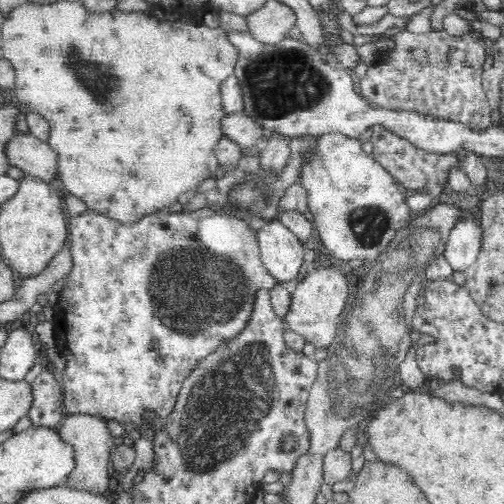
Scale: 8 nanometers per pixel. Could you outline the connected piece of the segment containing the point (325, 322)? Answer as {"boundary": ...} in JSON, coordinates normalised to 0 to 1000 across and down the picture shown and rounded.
{"boundary":[[[627,532],[597,558],[577,565],[579,601],[563,637],[569,651],[589,659],[607,677],[627,688],[649,688],[669,671],[675,655],[677,623],[696,581],[687,544],[667,532]]]}

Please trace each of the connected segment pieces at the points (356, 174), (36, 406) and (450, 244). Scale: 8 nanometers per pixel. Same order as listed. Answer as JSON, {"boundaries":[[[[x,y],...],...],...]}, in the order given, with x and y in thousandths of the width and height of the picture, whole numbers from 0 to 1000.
{"boundaries":[[[[647,262],[633,274],[631,310],[607,329],[599,369],[615,383],[613,413],[623,427],[627,460],[641,486],[667,516],[722,516],[728,524],[752,522],[766,504],[778,472],[806,456],[821,437],[823,425],[806,401],[808,381],[738,310],[722,302],[716,276],[687,270],[675,262]]],[[[99,720],[81,730],[63,758],[69,780],[65,808],[56,817],[60,849],[105,851],[127,831],[125,772],[107,736],[109,730]]],[[[921,429],[901,444],[877,496],[901,538],[919,540],[948,512],[958,472],[960,446],[948,429]]]]}

